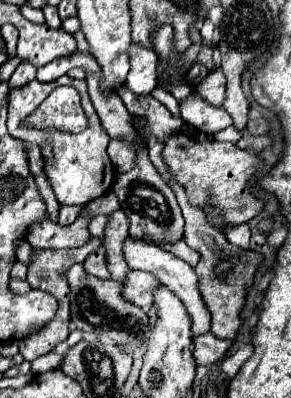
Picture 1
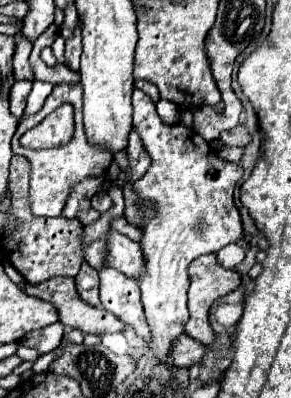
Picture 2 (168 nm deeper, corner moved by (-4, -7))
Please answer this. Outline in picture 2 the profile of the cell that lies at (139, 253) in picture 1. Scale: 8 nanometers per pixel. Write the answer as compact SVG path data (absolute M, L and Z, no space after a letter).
M110 232L108 236L108 266L116 268L118 272L140 280L142 266L144 266L144 254L138 242L122 236L120 232Z

